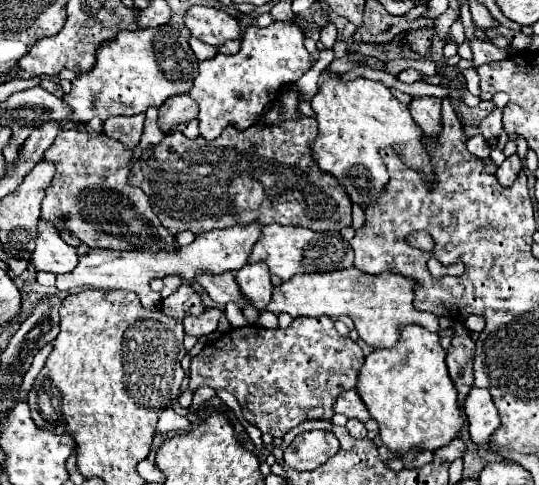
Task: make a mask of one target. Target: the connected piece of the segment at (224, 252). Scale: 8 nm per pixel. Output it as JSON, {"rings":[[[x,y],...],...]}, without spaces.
{"rings":[[[249,223],[247,227],[227,227],[219,231],[207,231],[199,235],[191,245],[181,247],[179,253],[141,253],[141,251],[111,251],[111,249],[91,249],[87,255],[79,257],[79,263],[73,271],[57,275],[55,287],[59,291],[69,291],[75,287],[95,287],[95,289],[125,289],[135,291],[141,297],[141,303],[149,305],[149,279],[165,275],[181,275],[183,281],[193,283],[193,277],[199,271],[223,273],[239,271],[247,263],[251,247],[261,235],[261,223]]]}

